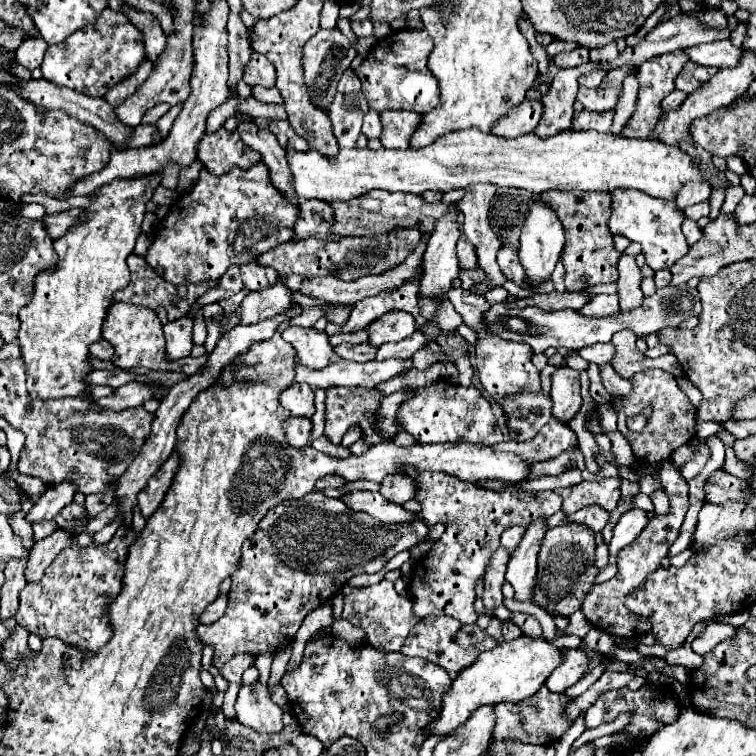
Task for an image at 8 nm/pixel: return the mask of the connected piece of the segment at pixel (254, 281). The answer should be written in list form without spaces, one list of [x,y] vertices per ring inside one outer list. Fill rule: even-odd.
[[[250,261],[250,263],[246,263],[246,265],[240,265],[240,269],[242,269],[244,285],[246,285],[250,291],[264,289],[264,285],[272,285],[272,281],[276,281],[276,277],[278,277],[276,269],[258,265],[258,261]]]

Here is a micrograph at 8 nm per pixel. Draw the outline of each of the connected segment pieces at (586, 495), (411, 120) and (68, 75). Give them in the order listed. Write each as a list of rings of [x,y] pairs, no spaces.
[[[612,477],[612,479],[602,479],[598,483],[582,481],[574,487],[556,489],[556,493],[564,499],[562,509],[566,513],[576,513],[588,505],[598,505],[606,511],[614,511],[620,501],[620,479]]]
[[[384,111],[380,141],[388,149],[408,149],[410,137],[418,129],[422,115],[414,111]]]
[[[104,9],[98,19],[84,29],[78,29],[60,45],[52,45],[44,53],[40,65],[42,79],[52,81],[60,87],[76,89],[76,93],[90,97],[104,97],[110,87],[124,81],[144,61],[144,39],[142,33],[120,13]]]

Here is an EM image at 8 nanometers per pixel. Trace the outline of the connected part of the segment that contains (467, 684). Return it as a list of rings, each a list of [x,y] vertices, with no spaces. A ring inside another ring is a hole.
[[[522,635],[512,641],[502,641],[494,649],[480,653],[474,665],[460,671],[460,675],[454,679],[452,687],[444,695],[444,705],[440,711],[440,717],[430,725],[430,733],[446,735],[456,725],[462,725],[478,707],[490,705],[490,703],[516,703],[532,697],[548,679],[548,673],[552,673],[558,665],[564,663],[562,651],[550,643],[546,637],[528,637]]]

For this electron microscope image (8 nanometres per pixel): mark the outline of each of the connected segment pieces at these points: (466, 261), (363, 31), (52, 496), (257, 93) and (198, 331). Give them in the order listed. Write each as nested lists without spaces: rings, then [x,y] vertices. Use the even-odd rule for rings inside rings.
[[[460,237],[458,241],[458,259],[460,259],[460,269],[474,269],[476,265],[476,251],[472,249],[472,243]]]
[[[370,19],[352,21],[352,31],[356,37],[370,37],[372,35],[372,21]]]
[[[64,481],[60,485],[52,485],[46,489],[46,493],[34,503],[32,511],[28,513],[28,521],[46,521],[52,519],[62,507],[72,503],[72,497],[76,493],[76,483],[74,481]]]
[[[256,85],[252,95],[254,95],[254,99],[258,99],[258,101],[262,101],[262,103],[282,103],[282,95],[280,95],[280,91],[278,91],[276,87],[266,89],[266,87],[262,87],[262,85]]]
[[[200,309],[200,311],[198,311],[198,315],[196,315],[192,337],[194,337],[194,343],[196,343],[196,345],[204,345],[204,341],[202,341],[202,339],[206,337],[206,325],[204,325],[204,321],[202,321],[202,309]]]

